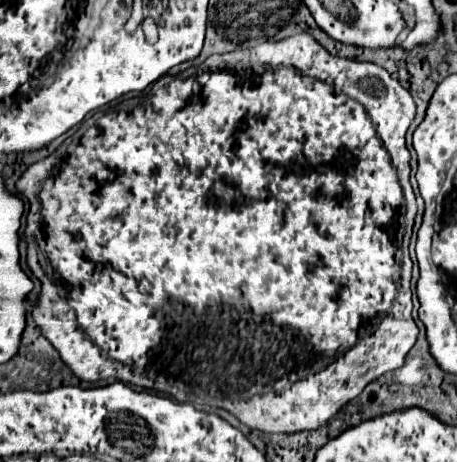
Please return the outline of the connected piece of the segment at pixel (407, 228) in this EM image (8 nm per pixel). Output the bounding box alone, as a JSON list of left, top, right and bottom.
[16,34,417,434]

